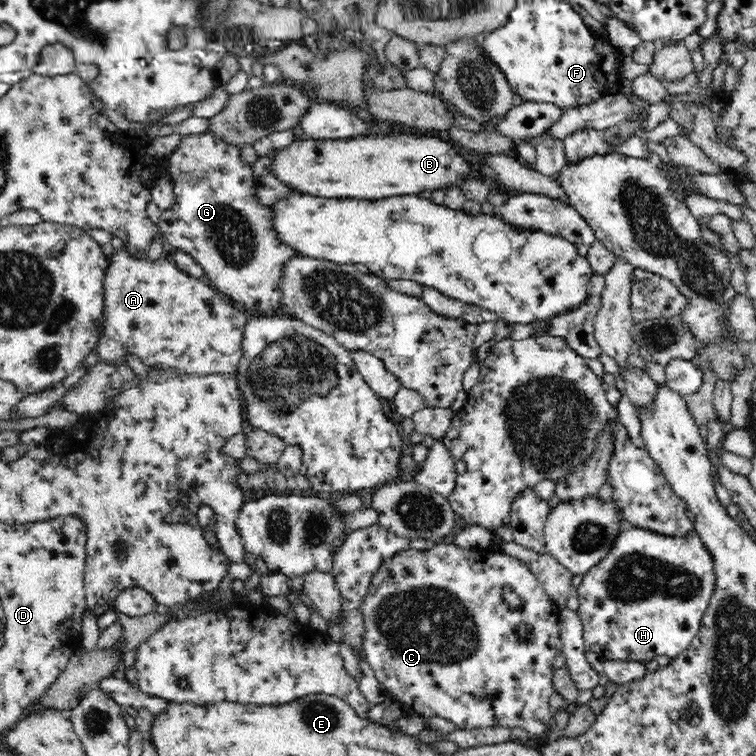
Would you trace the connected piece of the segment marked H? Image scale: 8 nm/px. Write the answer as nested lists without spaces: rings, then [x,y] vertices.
[[[632,527],[630,530],[619,529],[614,536],[614,542],[610,544],[610,550],[598,560],[598,564],[588,568],[582,576],[582,582],[578,588],[573,589],[577,592],[579,606],[576,611],[580,623],[582,623],[583,649],[599,654],[602,661],[634,661],[645,665],[655,660],[656,656],[668,656],[675,659],[680,656],[687,648],[690,648],[702,626],[702,619],[708,610],[710,601],[713,598],[717,572],[713,554],[709,551],[705,541],[702,540],[700,533],[694,528],[690,532],[680,534],[680,536],[666,536],[665,533],[654,532],[648,528]]]

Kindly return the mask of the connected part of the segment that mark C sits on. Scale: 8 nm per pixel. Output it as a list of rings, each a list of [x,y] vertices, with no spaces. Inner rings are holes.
[[[437,543],[434,548],[426,551],[406,549],[400,551],[389,559],[384,560],[382,566],[373,574],[358,606],[362,615],[363,642],[360,648],[374,669],[376,678],[388,696],[396,700],[400,707],[401,715],[418,715],[421,717],[446,718],[454,722],[460,729],[476,729],[486,727],[524,728],[530,736],[546,732],[554,728],[554,710],[550,708],[549,698],[554,693],[552,688],[551,663],[553,658],[563,654],[564,644],[561,637],[559,624],[559,608],[553,600],[540,587],[538,579],[532,571],[525,567],[518,559],[508,556],[495,549],[467,551],[454,543]],[[510,591],[516,596],[517,602],[511,603],[505,599],[505,592]]]

